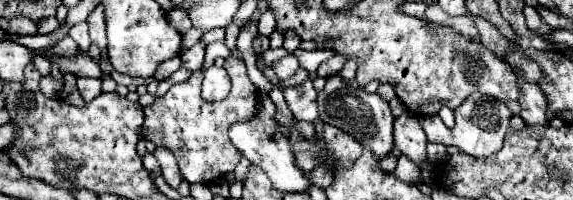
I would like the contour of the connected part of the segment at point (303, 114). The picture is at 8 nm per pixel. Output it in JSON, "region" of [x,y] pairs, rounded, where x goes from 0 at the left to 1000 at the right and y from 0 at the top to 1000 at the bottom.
{"region":[[[532,405],[515,435],[497,435],[494,475],[515,595],[543,615],[553,605],[553,455],[546,445],[543,405]]]}

